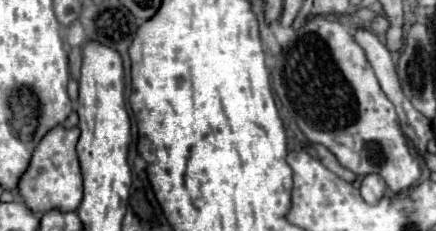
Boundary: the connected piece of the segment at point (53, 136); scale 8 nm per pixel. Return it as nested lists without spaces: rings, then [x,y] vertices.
[[[62,125],[50,129],[42,143],[34,149],[34,155],[30,157],[30,167],[22,173],[22,179],[18,179],[18,195],[24,199],[26,207],[34,213],[46,213],[52,209],[58,209],[62,213],[76,211],[82,201],[82,175],[80,175],[80,163],[76,155],[76,141],[80,137],[80,129],[72,127],[66,129]]]

